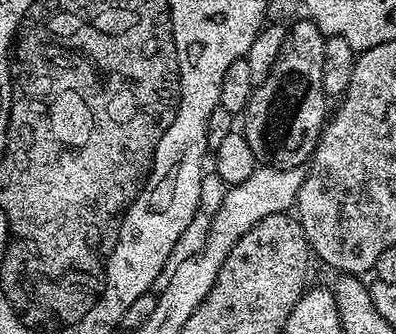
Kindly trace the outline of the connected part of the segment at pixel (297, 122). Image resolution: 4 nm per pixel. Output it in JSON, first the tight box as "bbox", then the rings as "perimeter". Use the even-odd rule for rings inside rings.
{"bbox":[240,18,328,168],"perimeter":[[[298,18],[287,27],[284,46],[262,84],[255,87],[246,104],[244,119],[240,128],[252,148],[257,163],[267,168],[301,168],[314,155],[314,147],[328,119],[326,103],[328,97],[324,90],[324,42],[327,36],[309,18]]]}

